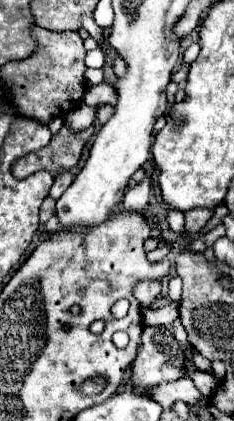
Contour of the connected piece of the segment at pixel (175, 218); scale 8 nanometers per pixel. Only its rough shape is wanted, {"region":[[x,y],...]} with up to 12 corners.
{"region":[[168,210],[168,225],[177,234],[184,230],[184,213]]}

